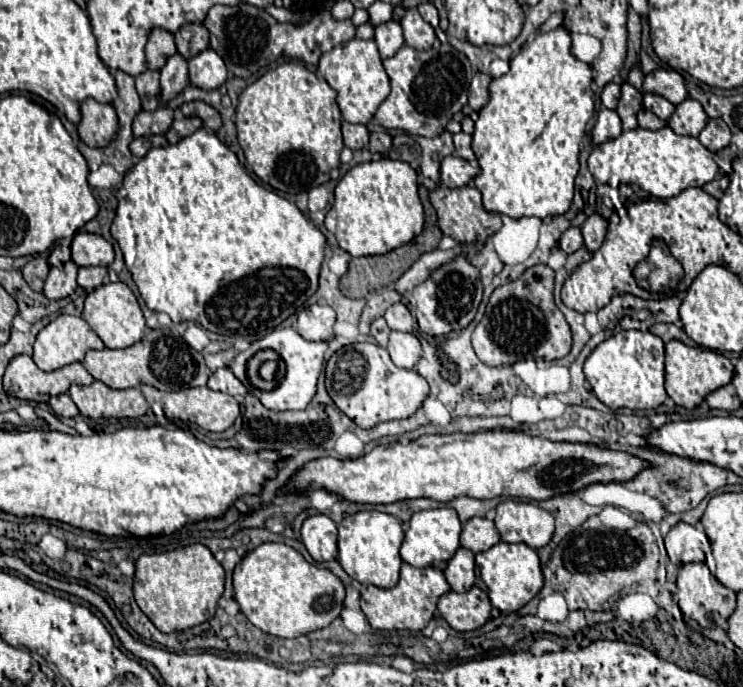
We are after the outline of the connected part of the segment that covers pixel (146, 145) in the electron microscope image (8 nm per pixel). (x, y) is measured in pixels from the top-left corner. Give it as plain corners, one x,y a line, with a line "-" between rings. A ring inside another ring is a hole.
136,137
136,139
130,143
130,151
132,151
132,155
134,155
136,159
144,157
144,155
148,153
148,149
150,149
150,141
148,141
146,137

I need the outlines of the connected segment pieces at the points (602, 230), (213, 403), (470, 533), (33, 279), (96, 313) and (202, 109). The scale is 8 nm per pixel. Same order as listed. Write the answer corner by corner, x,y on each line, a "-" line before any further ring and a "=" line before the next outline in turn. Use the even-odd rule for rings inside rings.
598,213
590,215
590,217
584,221
584,225
580,227
580,229
582,229
582,235
584,235
584,245
586,245
586,249
588,249
590,253
594,253
594,251
602,245
604,235
606,235
606,227
608,227
606,219
604,219
602,215
598,215
=
142,385
141,391
159,421
163,420
164,415
170,421
196,423
206,431
216,431
218,433
218,431
226,431
236,421
236,417
240,415
240,405
232,395
212,391
208,387
165,392
149,385
=
472,517
464,525
462,535
460,535
460,545
474,553
486,551
486,549
494,547
498,541
500,541
500,533
498,533
494,521
488,521
484,517
=
38,255
38,257
34,257
30,263
26,263
24,267
22,267
22,275
24,275
24,279
26,279
26,283
34,289
34,291
42,291
42,287
44,287
44,279
46,279
46,275
48,275
48,261
46,261
46,257
44,255
=
120,281
118,283
106,283
106,285
90,291
86,301
84,301
82,317
98,333
98,337
104,341
104,345
108,349
126,349
144,337
144,329
146,329
144,313
140,309
138,299
132,293
132,289
=
194,101
194,105
196,105
196,115
202,119
202,123
204,123
206,129
218,131
218,129
222,127
220,113
218,113
214,107
210,107
210,105
204,103
204,101

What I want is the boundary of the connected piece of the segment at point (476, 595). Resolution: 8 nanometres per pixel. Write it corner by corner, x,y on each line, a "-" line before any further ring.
472,587
466,593
448,591
438,601
440,615
456,631
474,631
490,619
490,599
480,587

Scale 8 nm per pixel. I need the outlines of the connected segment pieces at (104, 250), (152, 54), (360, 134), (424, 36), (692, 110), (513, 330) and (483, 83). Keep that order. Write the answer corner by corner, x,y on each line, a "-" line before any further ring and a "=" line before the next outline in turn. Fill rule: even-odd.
76,233
72,241
72,261
78,267
108,267
114,261
114,249
102,235
=
152,29
146,43
146,59
150,69
160,69
170,55
176,53
174,35
166,29
=
342,121
342,135
344,135
344,145
350,147
352,151
364,149
368,145
368,135
370,131
366,125
354,125
348,121
=
406,9
404,17
400,19
400,25
404,29
404,41
406,45
414,49
430,49
436,35
430,23
426,23
416,9
=
686,99
680,105
676,105
676,111
668,121
674,133
692,135
692,137
698,137
698,133
706,123
708,123
708,115
704,113
702,105
694,99
=
548,265
530,267
522,279
498,287
484,319
472,333
472,347
486,365
512,365
522,359
554,361
570,353
572,335
562,311
554,305
554,271
=
476,73
470,89
468,89
468,103
474,111
480,111
486,103
488,103
488,85
490,85
492,77
486,73

